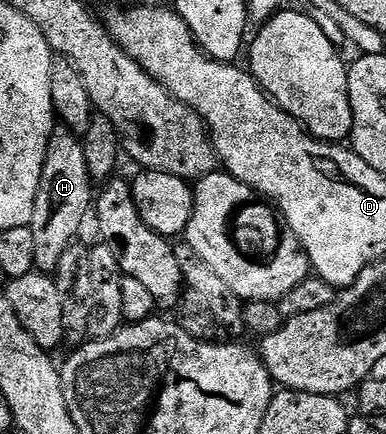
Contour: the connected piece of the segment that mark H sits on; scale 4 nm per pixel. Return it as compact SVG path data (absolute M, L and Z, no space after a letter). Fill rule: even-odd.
M67 129L53 130L48 139L42 177L38 181L38 193L34 197L34 213L30 224L34 233L32 266L35 270L41 273L56 272L62 253L68 249L69 244L77 242L76 234L81 226L81 218L93 207L94 180L86 169L83 142Z

